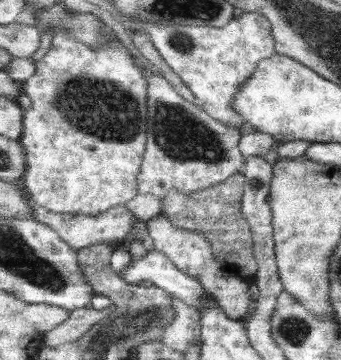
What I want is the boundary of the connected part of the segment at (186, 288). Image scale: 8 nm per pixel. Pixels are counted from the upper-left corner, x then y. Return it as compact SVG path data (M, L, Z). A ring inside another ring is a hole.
M148 251L143 258L139 260L131 260L127 266L124 267L123 273L118 274L119 277L123 277L123 280L128 283L135 283L145 281L148 285L157 285L159 288L166 290L170 295L177 297L179 300L186 302L189 306L195 307L200 310L205 305L218 305L218 302L212 298L201 283L192 276L185 274L182 270L179 270L169 259L158 251Z

